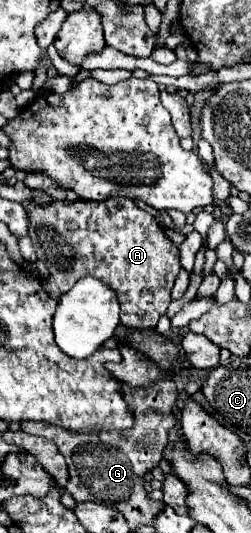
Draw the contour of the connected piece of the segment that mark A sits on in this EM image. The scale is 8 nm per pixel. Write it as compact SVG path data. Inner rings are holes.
M111 196L109 200L53 200L49 208L29 204L29 238L35 246L37 258L47 266L51 278L65 294L79 278L93 276L117 292L121 306L121 324L127 328L155 328L159 318L167 312L171 302L171 288L181 268L177 260L177 246L163 236L157 220L141 210L135 200L127 196Z

